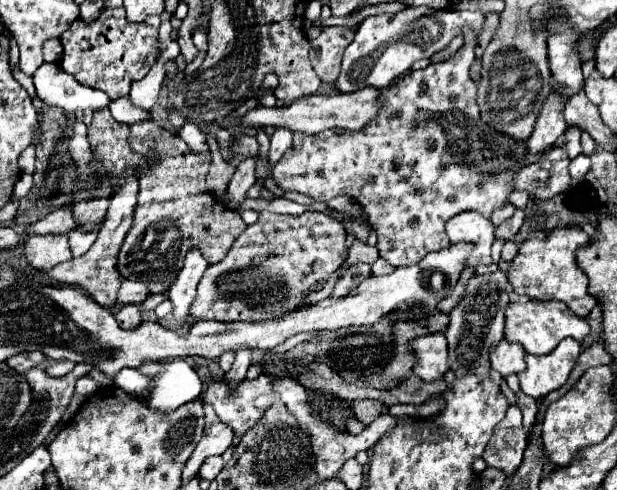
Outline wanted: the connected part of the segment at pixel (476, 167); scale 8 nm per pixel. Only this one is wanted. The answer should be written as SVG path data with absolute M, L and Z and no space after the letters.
M464 30L461 34L464 38L464 46L446 62L436 62L436 64L430 64L426 68L420 68L420 70L412 70L410 74L402 76L400 80L396 80L392 86L386 86L380 94L380 110L376 114L376 118L372 122L368 122L368 126L364 130L358 130L358 132L352 132L352 130L324 130L320 134L300 134L296 132L294 134L294 142L292 146L286 150L286 154L276 162L276 166L272 168L272 180L278 188L282 188L284 192L300 192L300 194L306 194L310 196L312 200L318 200L318 202L328 202L330 198L336 198L336 196L350 196L352 200L356 200L368 222L372 224L372 228L376 230L378 234L378 250L380 250L380 256L384 260L388 260L392 266L412 266L414 262L418 262L422 256L426 256L428 252L434 252L434 250L442 250L442 248L448 248L450 246L450 240L444 232L444 224L448 218L460 214L460 212L466 212L466 210L476 210L480 212L484 218L490 218L494 210L502 208L508 204L508 196L514 192L514 178L516 174L520 172L520 168L524 168L526 164L526 158L528 158L528 148L526 148L526 142L516 142L516 138L512 136L506 136L498 130L492 130L480 116L480 110L478 110L478 104L476 104L476 82L468 76L468 70L474 62L474 46L476 46L476 34L472 30Z

